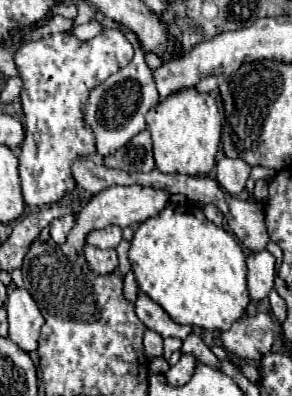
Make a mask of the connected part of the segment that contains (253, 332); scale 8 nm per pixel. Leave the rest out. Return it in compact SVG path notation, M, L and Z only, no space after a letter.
M270 313L246 315L240 321L236 321L228 331L224 331L224 337L220 335L220 339L224 339L224 347L244 361L260 361L266 353L270 353L274 337L276 337L276 321L272 319Z

